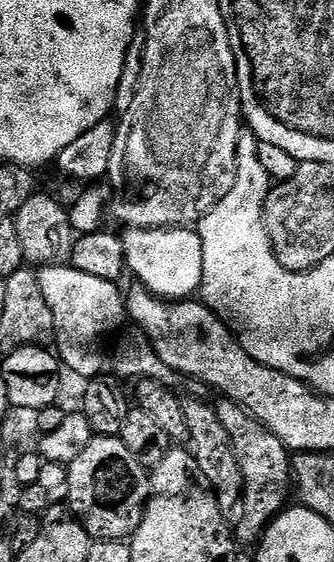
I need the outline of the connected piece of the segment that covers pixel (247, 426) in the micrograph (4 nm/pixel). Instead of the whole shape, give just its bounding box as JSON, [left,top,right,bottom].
[218,403,293,542]

